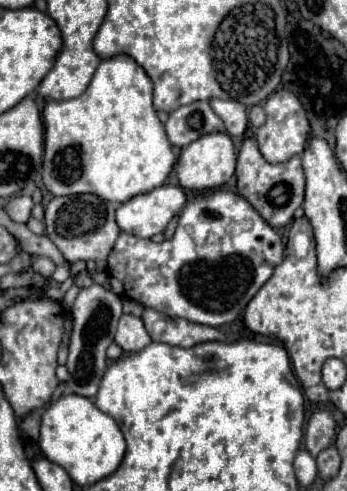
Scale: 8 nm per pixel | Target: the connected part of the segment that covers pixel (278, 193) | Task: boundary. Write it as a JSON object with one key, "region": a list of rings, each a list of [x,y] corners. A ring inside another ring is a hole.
{"region":[[[245,139],[243,147],[239,151],[239,157],[237,157],[235,175],[237,175],[239,195],[245,197],[271,227],[281,227],[281,225],[291,223],[293,211],[297,207],[301,207],[303,195],[305,195],[305,175],[303,175],[303,167],[301,167],[301,157],[295,155],[285,163],[271,165],[259,153],[257,141]]]}

